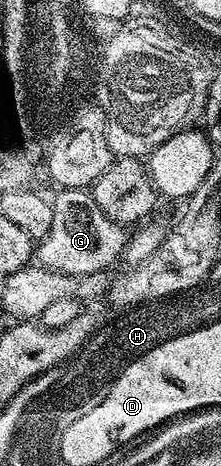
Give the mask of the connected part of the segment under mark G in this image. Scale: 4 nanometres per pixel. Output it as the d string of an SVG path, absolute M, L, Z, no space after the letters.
M63 190L54 194L51 202L51 229L35 249L40 266L59 274L96 275L105 266L120 260L123 247L129 244L130 232L103 213L88 190Z

